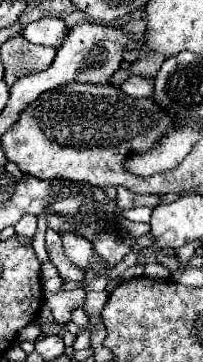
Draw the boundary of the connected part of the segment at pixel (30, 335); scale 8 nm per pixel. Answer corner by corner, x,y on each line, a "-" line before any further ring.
31,322
31,324
27,324
25,328
21,328
21,330
17,332
17,342
25,342
25,340
35,342
39,334
41,334
41,326
39,326
37,322

